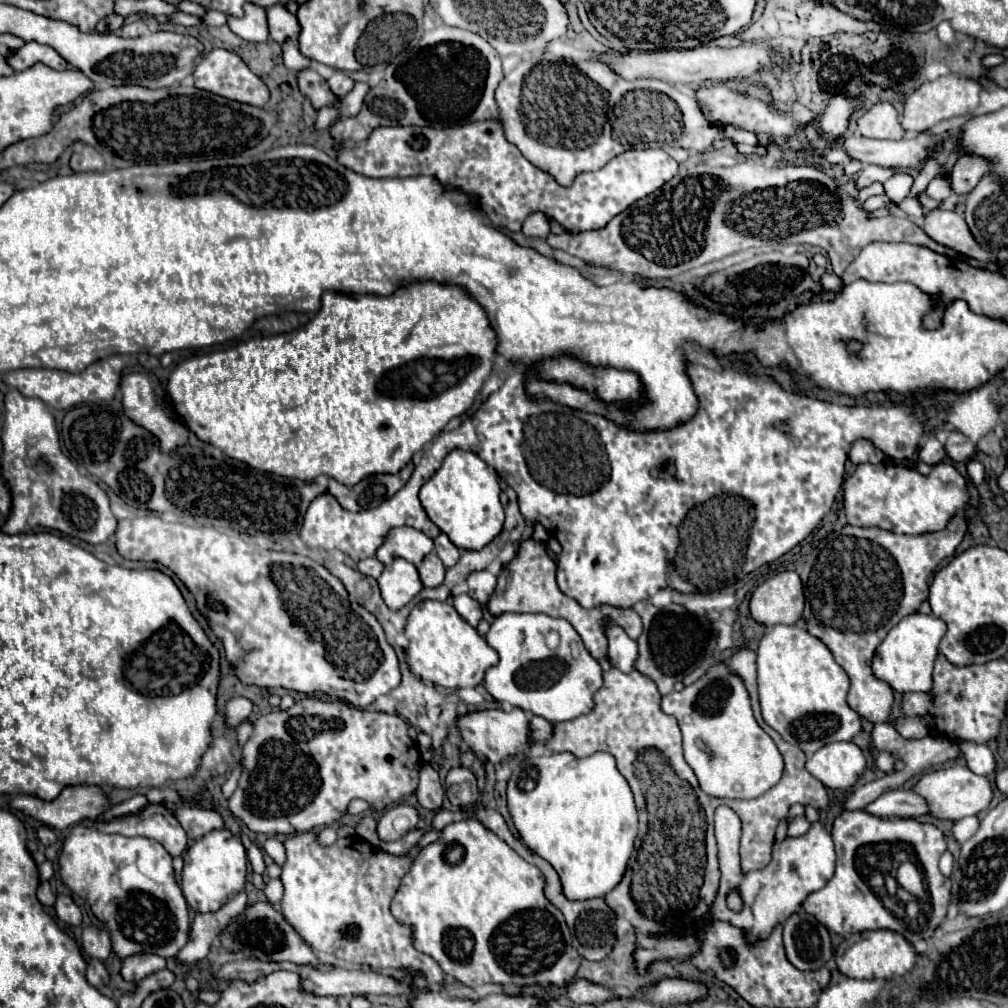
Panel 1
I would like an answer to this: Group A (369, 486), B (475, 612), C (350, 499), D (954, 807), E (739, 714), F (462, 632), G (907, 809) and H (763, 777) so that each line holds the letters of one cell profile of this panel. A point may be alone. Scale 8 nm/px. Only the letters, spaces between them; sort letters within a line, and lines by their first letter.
A C
B
D
E H
F
G

